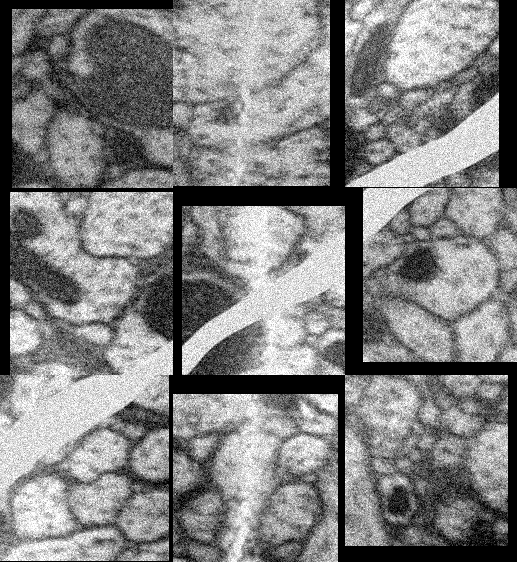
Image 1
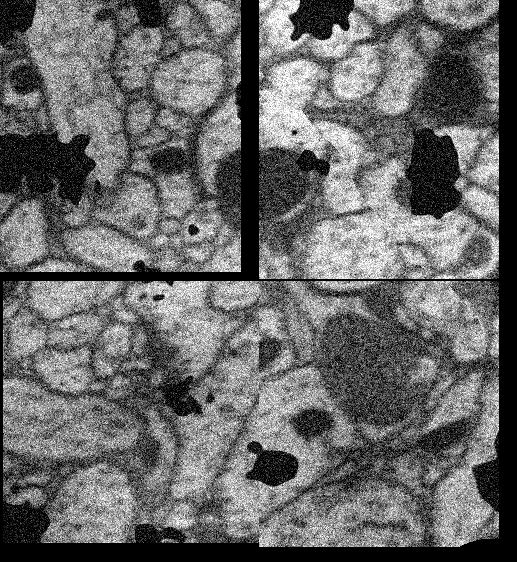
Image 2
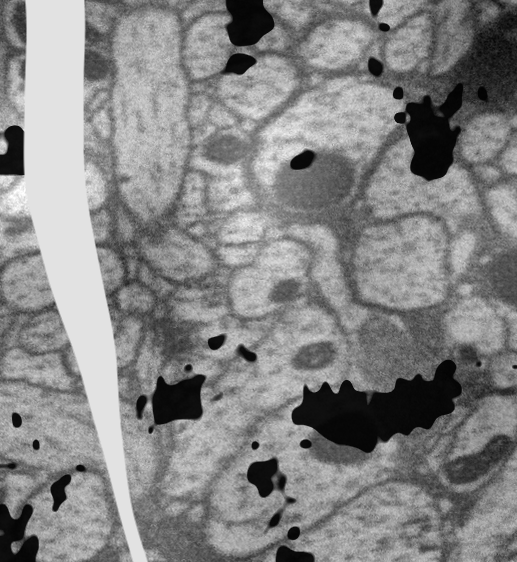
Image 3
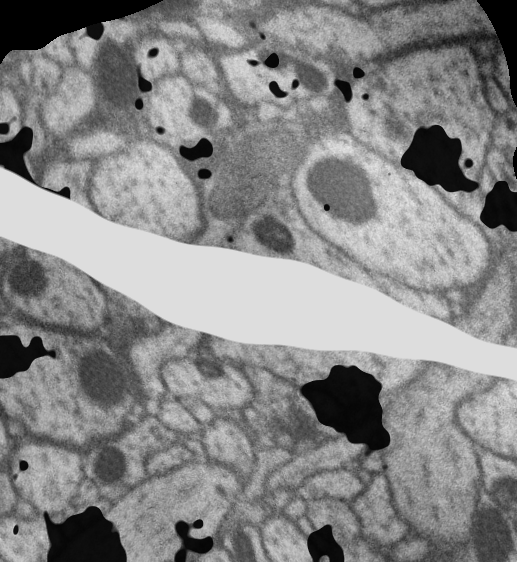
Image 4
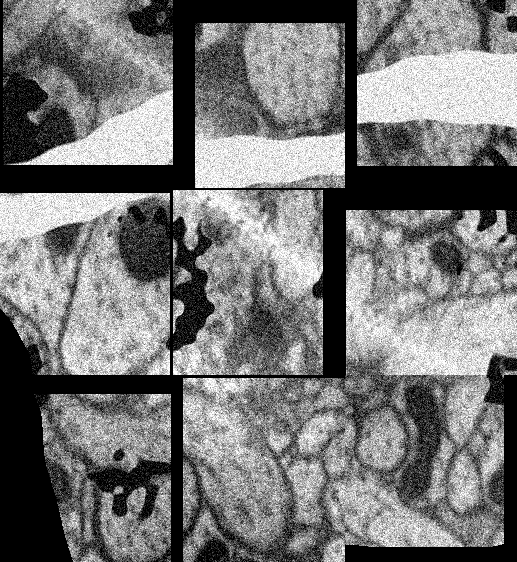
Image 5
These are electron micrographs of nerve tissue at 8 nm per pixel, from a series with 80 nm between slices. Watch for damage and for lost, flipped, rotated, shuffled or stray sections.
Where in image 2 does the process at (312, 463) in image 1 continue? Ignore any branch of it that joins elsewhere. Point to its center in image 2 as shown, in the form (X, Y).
(139, 116)

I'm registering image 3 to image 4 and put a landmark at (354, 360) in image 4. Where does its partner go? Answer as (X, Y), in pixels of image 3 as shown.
(223, 418)

